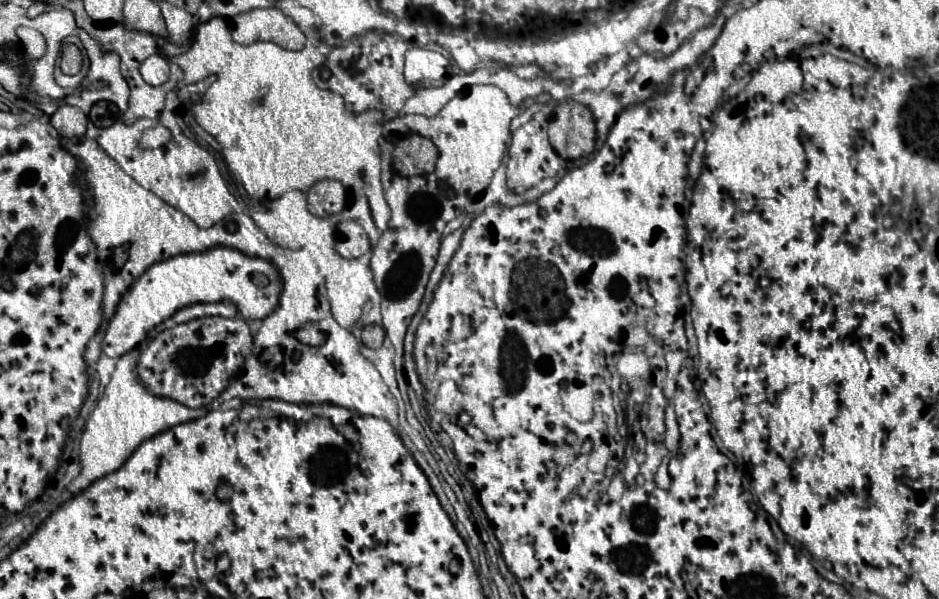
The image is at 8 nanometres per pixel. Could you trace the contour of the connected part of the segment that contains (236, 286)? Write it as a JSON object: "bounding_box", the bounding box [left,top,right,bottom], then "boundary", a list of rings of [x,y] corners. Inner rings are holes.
{"bounding_box":[102,248,282,358],"boundary":[[[214,248],[194,254],[178,254],[162,262],[152,264],[122,296],[114,318],[108,324],[108,332],[102,342],[102,350],[110,358],[120,358],[128,350],[134,350],[146,334],[168,320],[176,310],[198,302],[230,300],[240,314],[250,320],[266,318],[280,300],[282,278],[272,262],[264,258],[246,256],[230,248]]]}

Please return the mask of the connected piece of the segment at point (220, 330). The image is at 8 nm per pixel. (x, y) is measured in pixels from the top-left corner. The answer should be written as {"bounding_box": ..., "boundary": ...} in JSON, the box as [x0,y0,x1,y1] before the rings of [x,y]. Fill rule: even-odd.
{"bounding_box":[136,318,252,408],"boundary":[[[196,318],[160,332],[140,354],[136,372],[152,394],[172,398],[188,408],[202,408],[218,398],[242,370],[244,360],[252,354],[252,342],[250,326],[242,318]]]}

